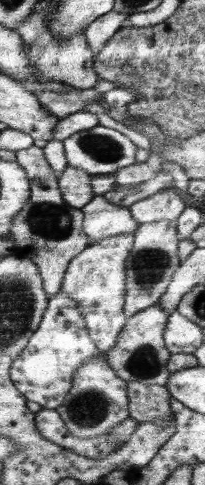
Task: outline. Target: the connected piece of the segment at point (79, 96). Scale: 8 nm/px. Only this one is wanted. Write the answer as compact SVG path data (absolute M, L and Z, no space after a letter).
M91 88L71 90L71 92L42 91L35 94L49 112L63 119L76 111L82 110L84 105L95 101L103 93Z

